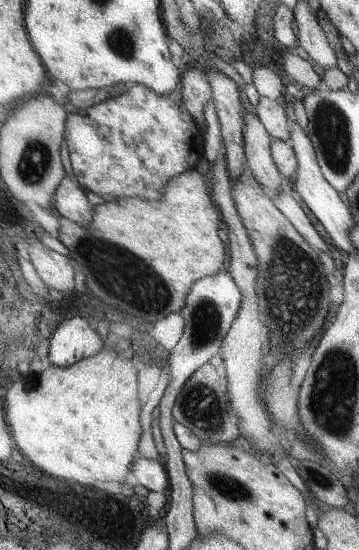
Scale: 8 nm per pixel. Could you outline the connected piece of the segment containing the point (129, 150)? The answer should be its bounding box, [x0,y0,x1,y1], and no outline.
[65,84,203,199]

